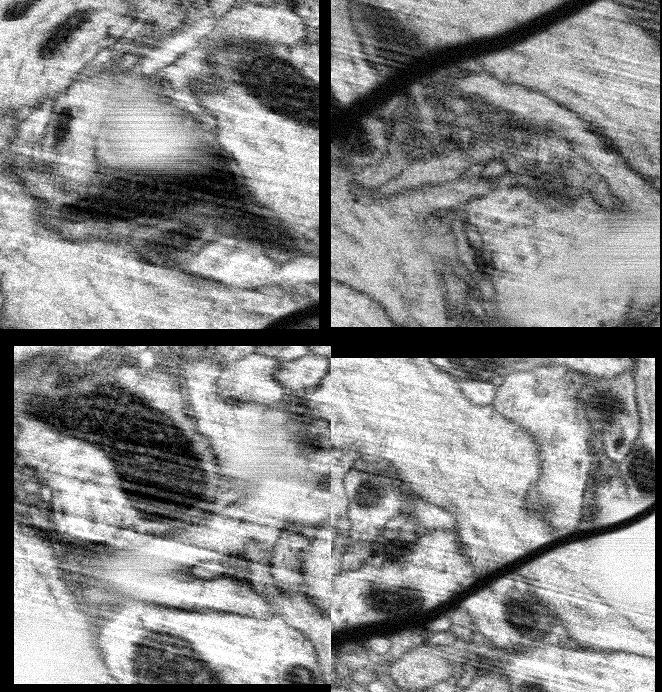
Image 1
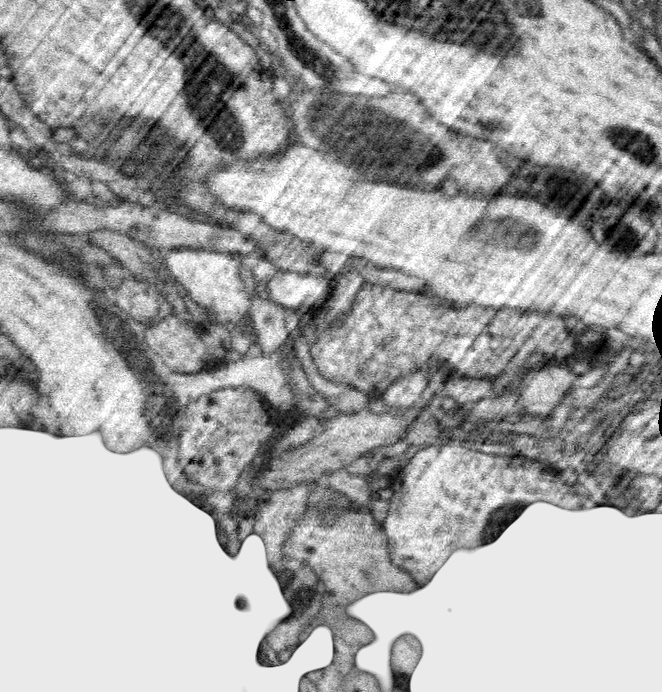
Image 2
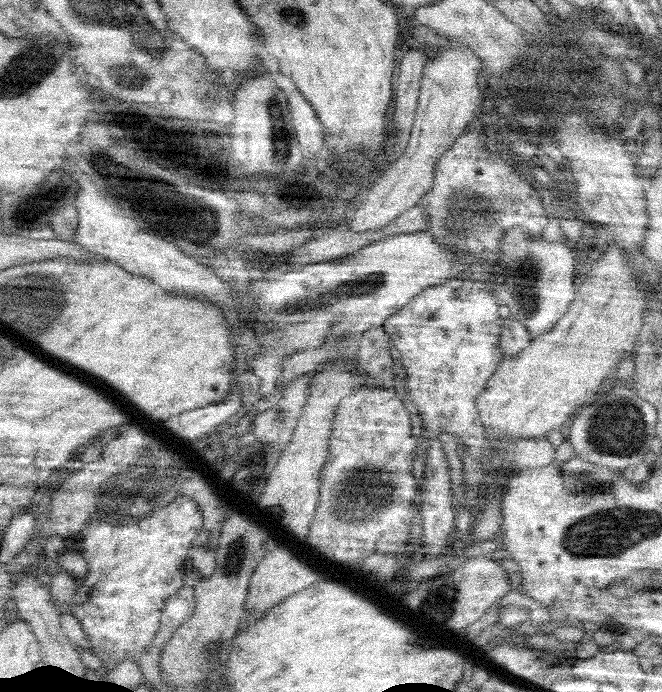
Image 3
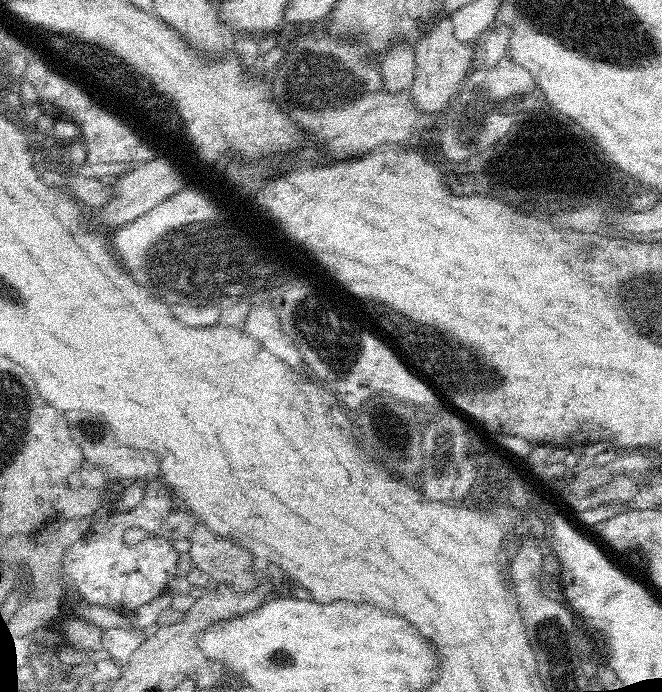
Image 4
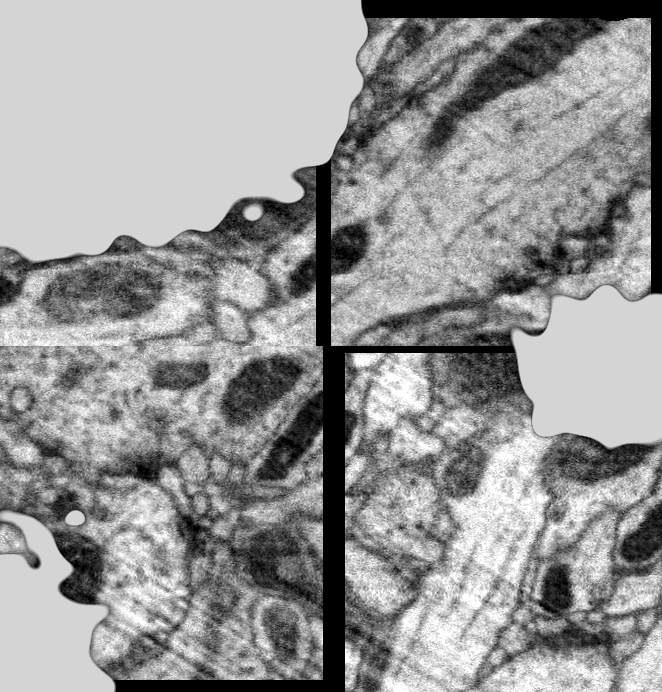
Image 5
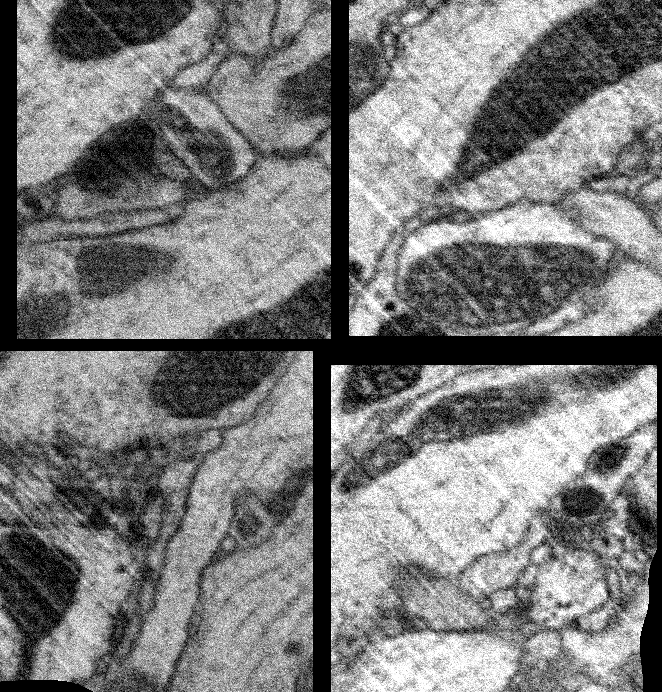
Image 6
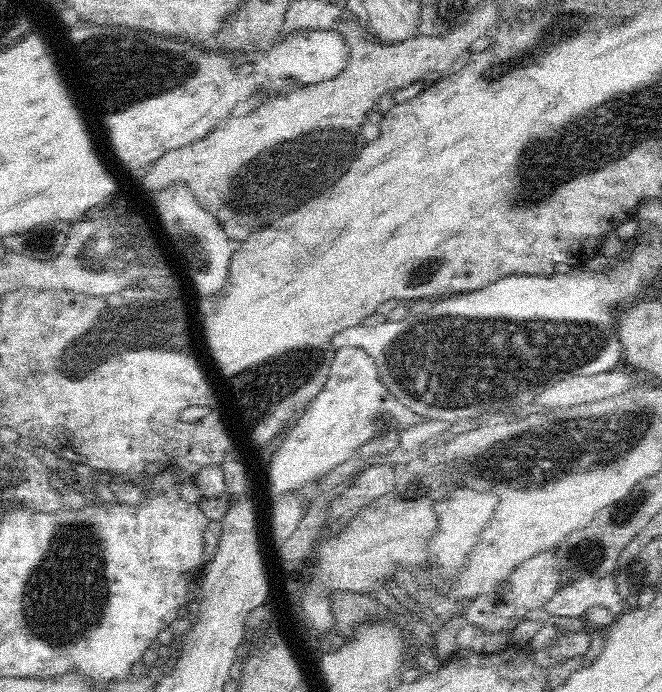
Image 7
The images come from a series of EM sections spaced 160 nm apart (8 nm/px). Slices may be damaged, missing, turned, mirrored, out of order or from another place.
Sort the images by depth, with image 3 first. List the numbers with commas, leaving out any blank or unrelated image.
3, 1, 4, 6, 7, 5, 2

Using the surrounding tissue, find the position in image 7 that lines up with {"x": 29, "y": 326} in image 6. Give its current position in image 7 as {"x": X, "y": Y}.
{"x": 30, "y": 373}

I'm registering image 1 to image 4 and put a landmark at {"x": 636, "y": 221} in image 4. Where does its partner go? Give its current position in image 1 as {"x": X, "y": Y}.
{"x": 278, "y": 266}

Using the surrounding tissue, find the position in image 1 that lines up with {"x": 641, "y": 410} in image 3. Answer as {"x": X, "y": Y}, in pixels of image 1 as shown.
{"x": 356, "y": 467}

